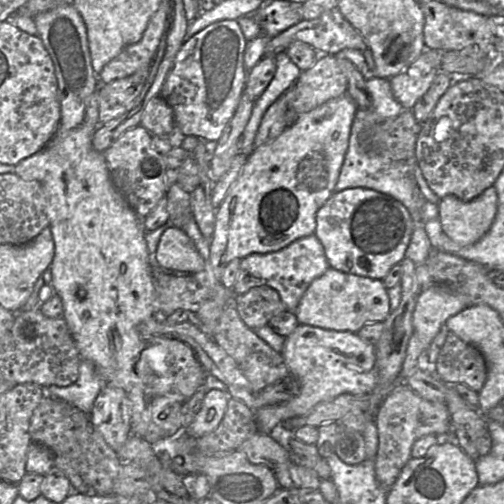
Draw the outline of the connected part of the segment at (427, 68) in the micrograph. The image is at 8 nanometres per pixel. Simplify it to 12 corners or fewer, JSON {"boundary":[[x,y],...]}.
{"boundary":[[425,49],[389,78],[396,100],[411,109],[441,71],[445,51]]}

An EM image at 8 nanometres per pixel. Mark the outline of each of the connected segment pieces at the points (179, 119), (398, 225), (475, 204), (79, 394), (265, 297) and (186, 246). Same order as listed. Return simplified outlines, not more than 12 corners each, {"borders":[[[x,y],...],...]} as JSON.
{"borders":[[[237,20],[185,40],[160,96],[185,136],[218,141],[244,92]],[[374,189],[334,192],[314,234],[330,267],[382,280],[416,225]],[[494,185],[471,201],[438,203],[444,233],[460,246],[480,240],[494,222]],[[81,359],[67,387],[43,387],[86,413],[105,387],[93,363]],[[269,286],[237,295],[236,309],[251,330],[287,311]],[[176,227],[162,234],[162,269],[193,274],[207,267],[191,238]]]}

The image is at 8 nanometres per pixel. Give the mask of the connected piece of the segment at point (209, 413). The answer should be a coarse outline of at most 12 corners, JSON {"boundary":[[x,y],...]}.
{"boundary":[[207,390],[198,415],[185,428],[194,437],[213,432],[225,414],[229,396]]}

